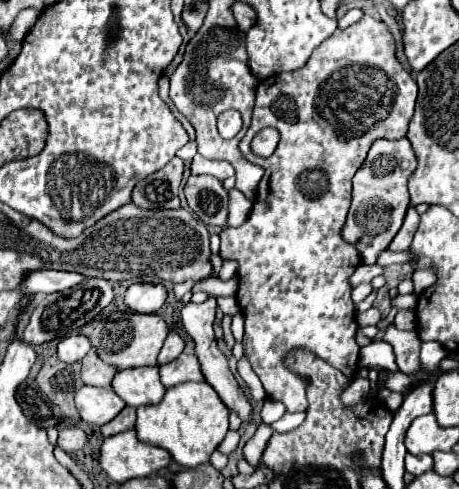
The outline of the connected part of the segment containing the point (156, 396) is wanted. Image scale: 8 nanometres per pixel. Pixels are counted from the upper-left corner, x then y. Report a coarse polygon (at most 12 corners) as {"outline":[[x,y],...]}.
{"outline":[[158,367],[118,371],[112,389],[132,401],[160,403],[166,391]]}

